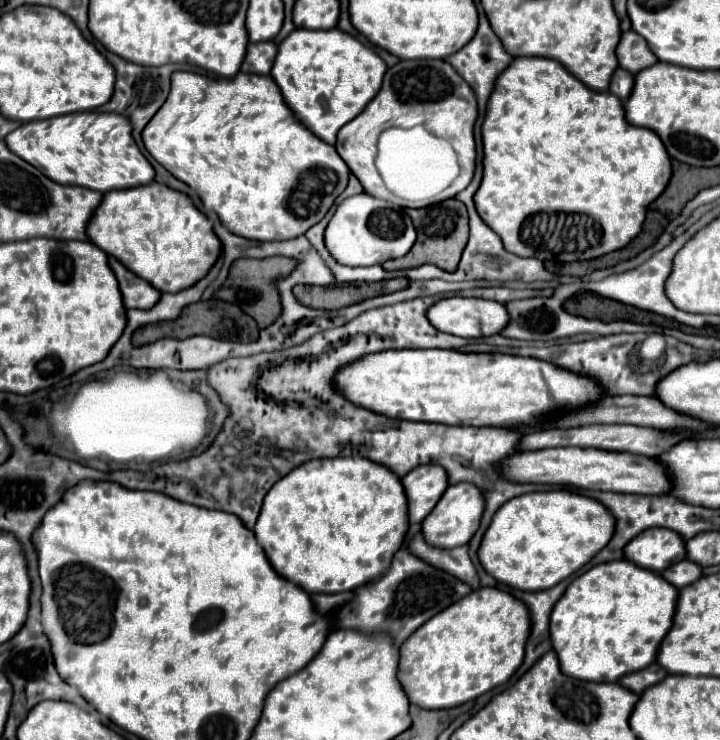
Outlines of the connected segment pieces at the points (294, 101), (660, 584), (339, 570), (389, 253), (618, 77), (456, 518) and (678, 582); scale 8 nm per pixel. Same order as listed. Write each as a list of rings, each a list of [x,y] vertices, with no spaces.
[[[295,29],[279,45],[271,77],[279,85],[293,115],[313,135],[333,145],[339,127],[361,113],[363,107],[377,95],[385,71],[385,61],[373,49],[339,29]]]
[[[627,559],[611,561],[611,563],[599,563],[579,575],[563,593],[559,603],[553,607],[549,633],[553,651],[559,657],[561,671],[565,675],[585,681],[617,681],[621,675],[627,675],[629,671],[639,671],[641,667],[647,667],[655,661],[657,649],[661,639],[671,627],[671,619],[675,613],[677,603],[677,589],[669,587],[661,575],[641,569],[635,563]]]
[[[361,457],[311,459],[265,495],[255,537],[273,569],[309,595],[343,593],[379,579],[407,531],[405,491],[387,467]]]
[[[367,193],[343,199],[325,227],[327,251],[337,263],[347,267],[383,265],[389,259],[403,257],[413,247],[415,237],[415,227],[405,209],[395,209],[387,201],[371,197]]]
[[[617,67],[615,73],[613,73],[613,79],[611,79],[611,87],[609,87],[609,91],[611,91],[613,95],[621,97],[621,101],[625,101],[625,99],[629,97],[631,89],[633,89],[633,83],[635,83],[633,73],[629,73],[629,71]]]
[[[457,483],[457,485],[447,487],[447,491],[443,493],[443,497],[435,505],[435,509],[421,523],[421,533],[423,533],[425,543],[431,547],[437,547],[437,549],[453,549],[453,547],[467,545],[469,539],[473,537],[473,533],[477,531],[481,511],[483,511],[481,491],[475,485]]]
[[[683,559],[683,561],[679,561],[679,563],[671,565],[671,567],[667,567],[661,575],[663,575],[671,585],[675,585],[677,589],[681,589],[681,587],[685,587],[685,585],[697,581],[697,579],[701,577],[701,573],[703,573],[703,569],[701,569],[697,563],[693,563],[693,561],[689,561],[689,559]]]

